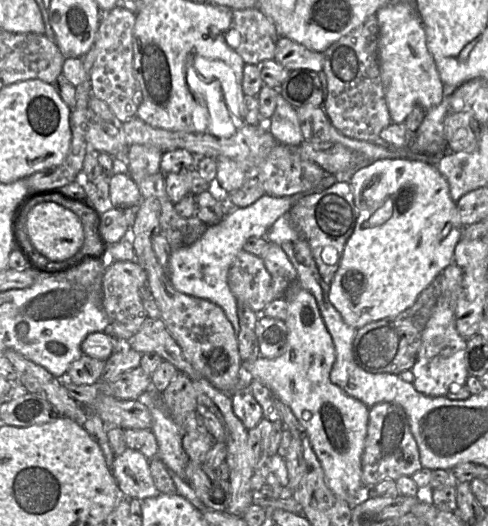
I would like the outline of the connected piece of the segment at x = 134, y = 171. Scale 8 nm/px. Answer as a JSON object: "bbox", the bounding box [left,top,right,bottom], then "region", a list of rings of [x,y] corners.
{"bbox":[126,144,162,182],"region":[[[134,144],[127,147],[126,161],[128,174],[136,182],[147,176],[154,175],[160,170],[162,153],[154,147]]]}

